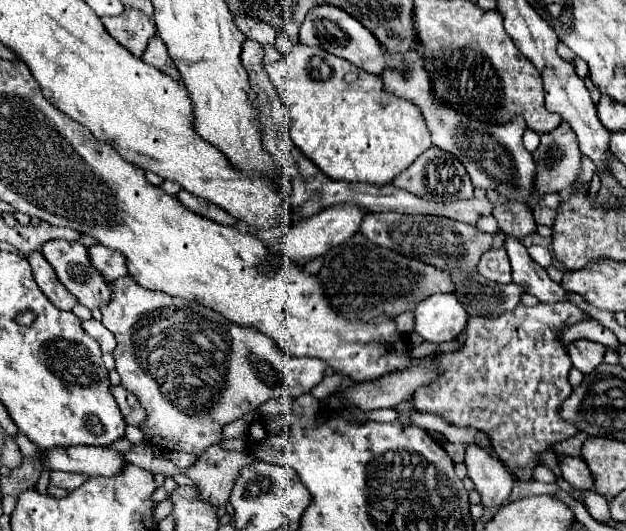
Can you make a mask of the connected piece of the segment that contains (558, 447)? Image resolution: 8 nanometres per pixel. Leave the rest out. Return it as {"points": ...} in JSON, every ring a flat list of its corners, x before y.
{"points":[[579,432,570,439,556,443,553,447,553,451,557,452,557,454,579,457,581,455,581,447,587,438,588,435,586,435,586,433]]}

